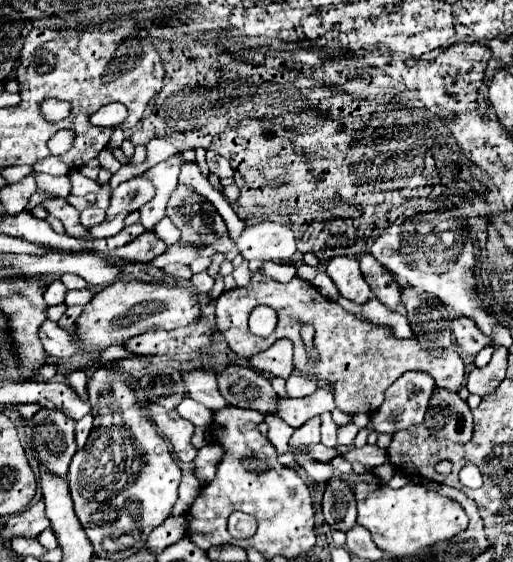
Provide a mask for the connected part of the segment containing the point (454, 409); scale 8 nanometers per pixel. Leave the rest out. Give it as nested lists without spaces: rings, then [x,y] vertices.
[[[435,390],[423,420],[431,428],[431,436],[453,444],[465,444],[473,436],[473,414],[455,392]]]

